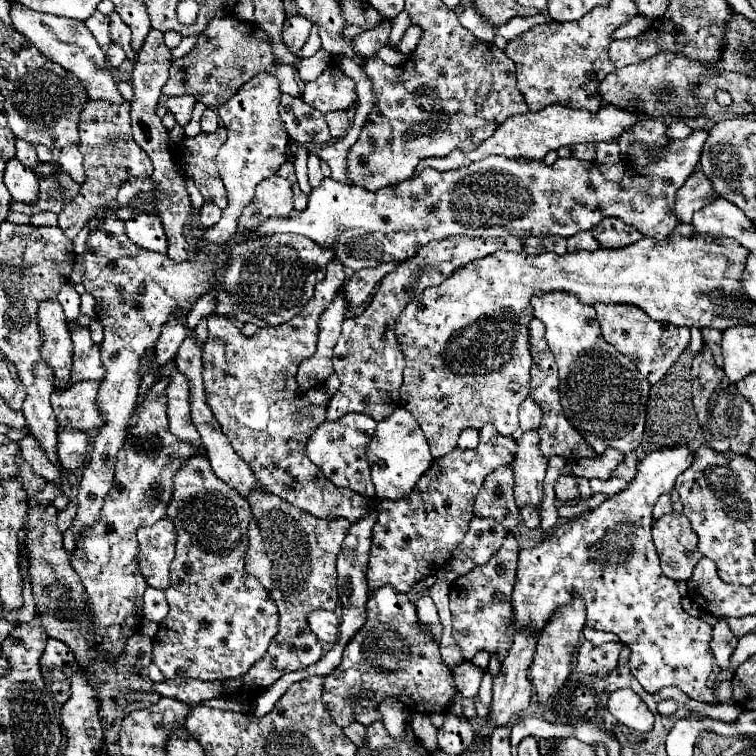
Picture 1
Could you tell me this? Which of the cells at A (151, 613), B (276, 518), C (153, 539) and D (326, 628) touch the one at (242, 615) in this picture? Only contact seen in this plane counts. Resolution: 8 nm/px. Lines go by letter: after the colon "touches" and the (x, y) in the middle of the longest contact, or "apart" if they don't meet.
A: touches (167, 605)
B: touches (274, 602)
C: touches (175, 549)
D: apart

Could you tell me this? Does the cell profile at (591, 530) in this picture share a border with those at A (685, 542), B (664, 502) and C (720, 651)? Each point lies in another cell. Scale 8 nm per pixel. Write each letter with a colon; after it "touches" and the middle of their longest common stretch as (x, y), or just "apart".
A: touches (657, 554)
B: touches (656, 502)
C: touches (710, 647)

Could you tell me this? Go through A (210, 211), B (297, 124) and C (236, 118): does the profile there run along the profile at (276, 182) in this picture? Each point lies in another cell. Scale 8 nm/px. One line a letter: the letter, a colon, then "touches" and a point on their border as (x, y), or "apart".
A: apart
B: apart
C: touches (252, 199)

